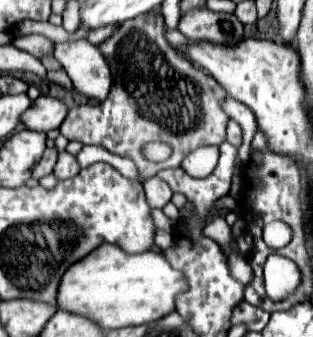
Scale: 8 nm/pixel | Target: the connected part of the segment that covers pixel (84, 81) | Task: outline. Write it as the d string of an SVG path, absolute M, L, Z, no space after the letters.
M86 40L54 46L54 58L64 66L76 90L88 98L104 100L110 92L110 66L96 46Z

